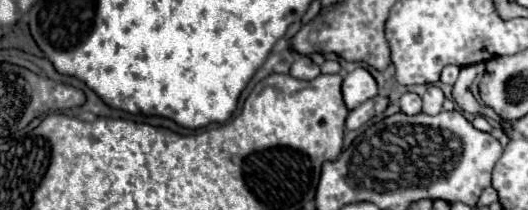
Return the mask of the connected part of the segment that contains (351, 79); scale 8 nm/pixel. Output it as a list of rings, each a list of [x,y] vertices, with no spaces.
[[[357,67],[353,73],[347,73],[343,77],[343,101],[349,111],[375,95],[377,95],[377,83],[367,69]]]

